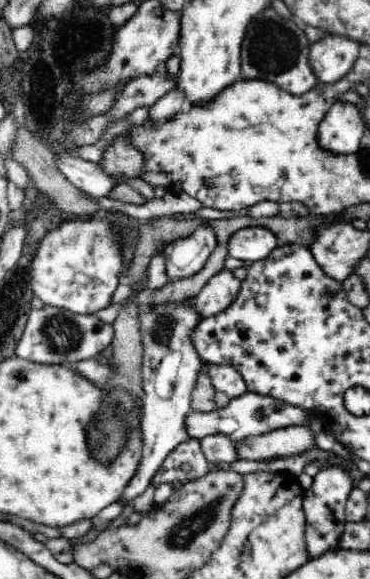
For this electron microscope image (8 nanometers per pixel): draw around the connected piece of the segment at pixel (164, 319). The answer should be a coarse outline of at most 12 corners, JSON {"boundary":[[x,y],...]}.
{"boundary":[[194,297],[139,313],[143,459],[121,500],[143,493],[187,441],[204,363]]}

